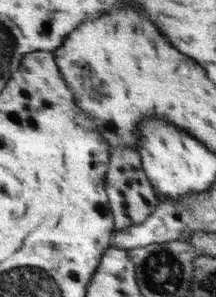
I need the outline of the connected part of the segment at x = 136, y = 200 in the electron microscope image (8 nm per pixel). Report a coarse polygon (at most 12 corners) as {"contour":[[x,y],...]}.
{"contour":[[140,151],[111,153],[106,190],[116,230],[145,222],[165,201]]}

